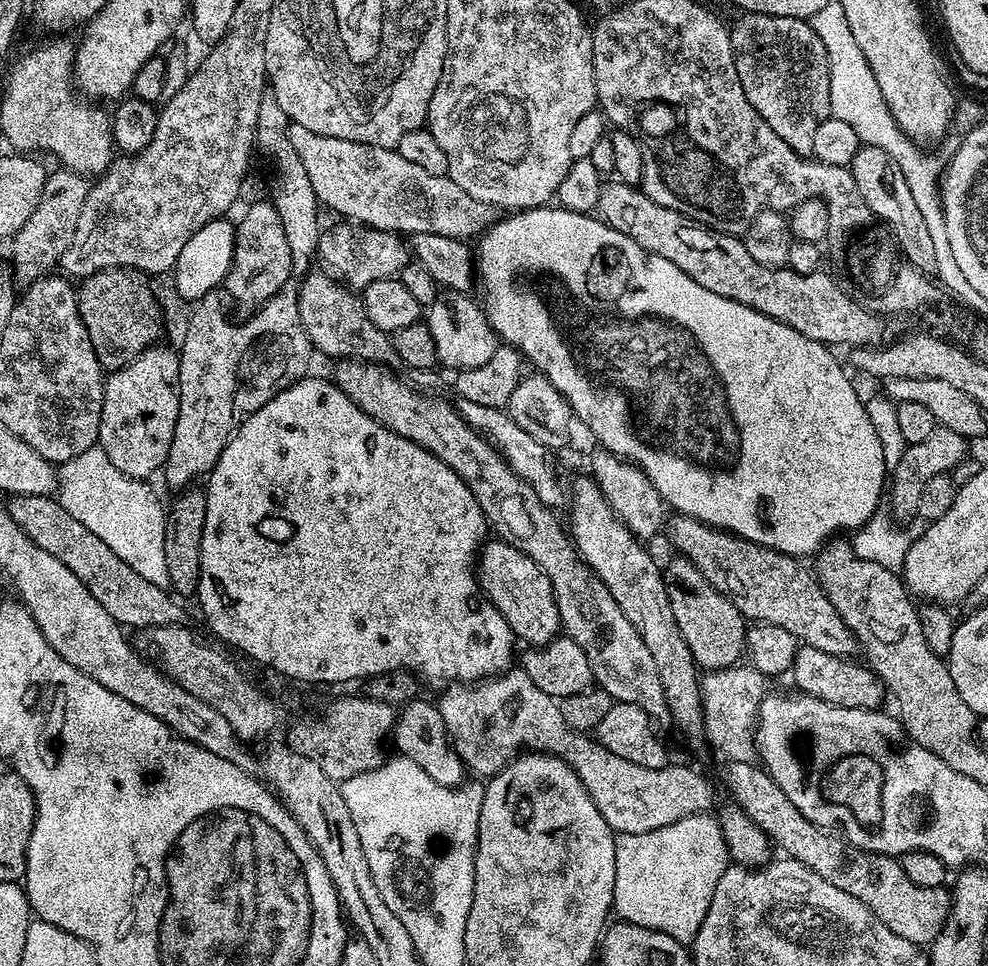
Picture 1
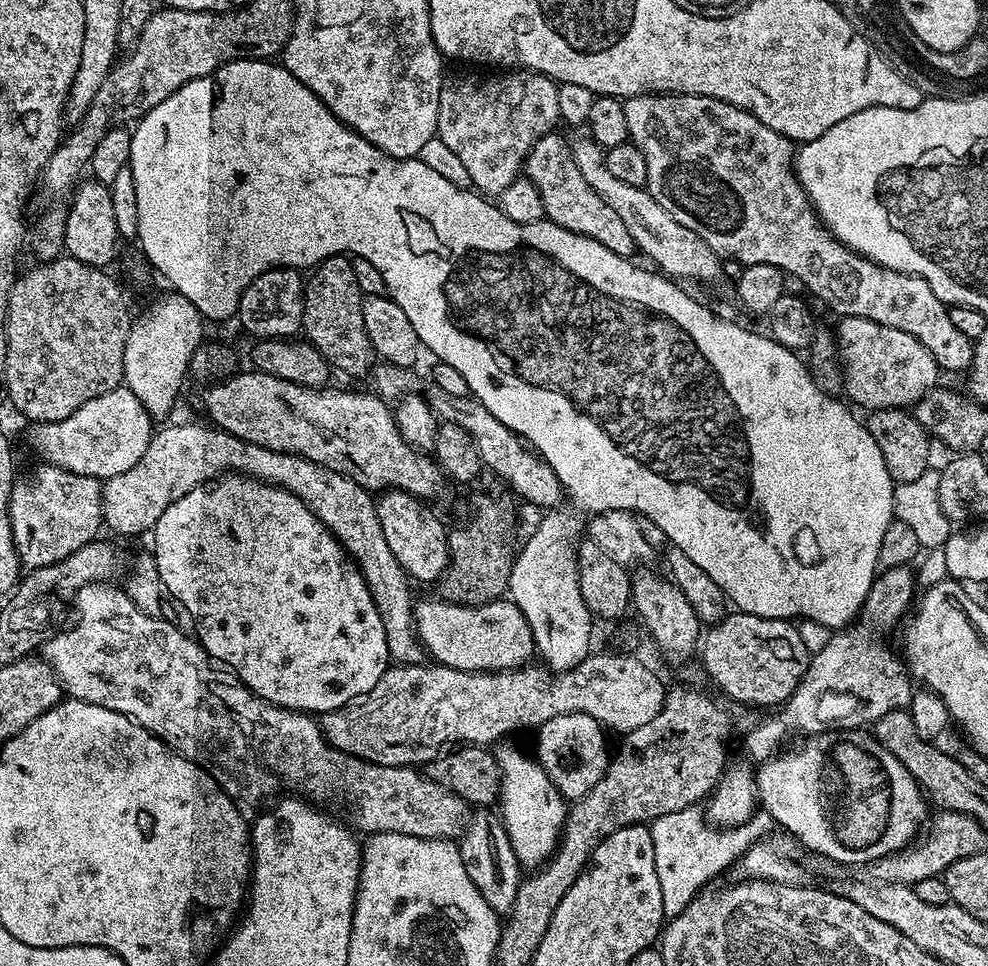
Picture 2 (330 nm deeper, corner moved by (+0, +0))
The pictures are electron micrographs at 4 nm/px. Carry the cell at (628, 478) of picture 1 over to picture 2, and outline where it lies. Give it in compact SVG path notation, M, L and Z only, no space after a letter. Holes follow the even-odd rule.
M636 570L631 573L631 607L635 615L641 616L650 628L655 650L665 652L676 660L690 659L702 640L702 622L694 614L694 606L686 602L686 594L682 594L682 590L678 590L676 583L667 575L655 576L652 572L644 571L648 570Z

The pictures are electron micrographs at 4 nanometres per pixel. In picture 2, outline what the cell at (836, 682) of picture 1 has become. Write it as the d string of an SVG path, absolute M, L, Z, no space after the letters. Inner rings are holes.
M739 610L725 615L703 633L698 656L704 659L709 678L730 699L740 704L776 704L772 706L783 705L792 697L806 674L810 659L795 623L758 618Z

